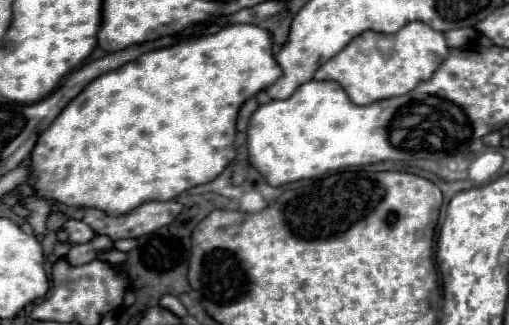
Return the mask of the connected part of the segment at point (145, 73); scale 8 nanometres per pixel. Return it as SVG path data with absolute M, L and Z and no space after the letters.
M227 25L217 33L209 33L209 37L189 37L189 41L181 41L181 45L173 45L173 49L153 49L153 53L141 53L137 61L129 61L129 65L121 65L121 69L113 69L113 73L103 73L93 79L69 105L57 115L57 119L49 125L45 133L41 133L33 153L31 153L31 171L37 177L35 191L39 197L63 203L69 207L95 207L113 217L125 215L133 211L137 205L145 201L169 201L189 187L213 181L233 159L235 159L235 123L241 105L255 97L259 91L267 89L281 77L281 67L273 57L273 39L267 29L257 25Z

